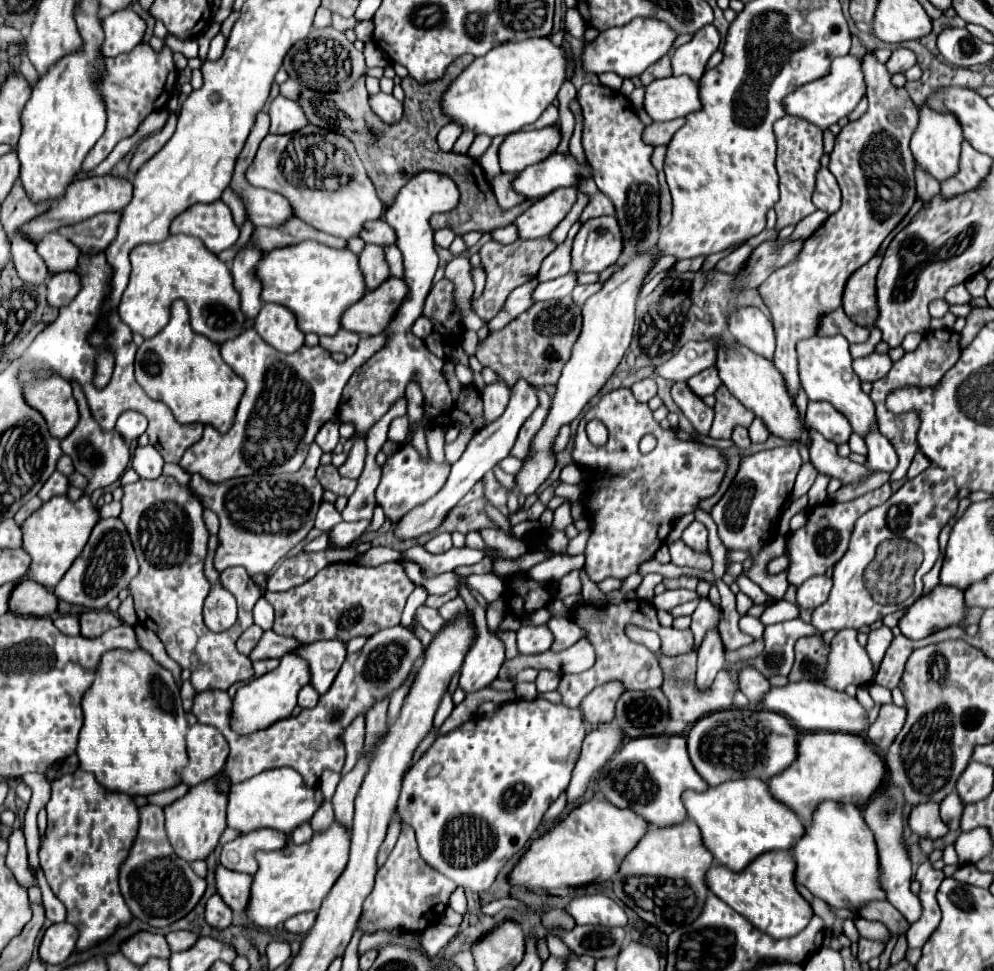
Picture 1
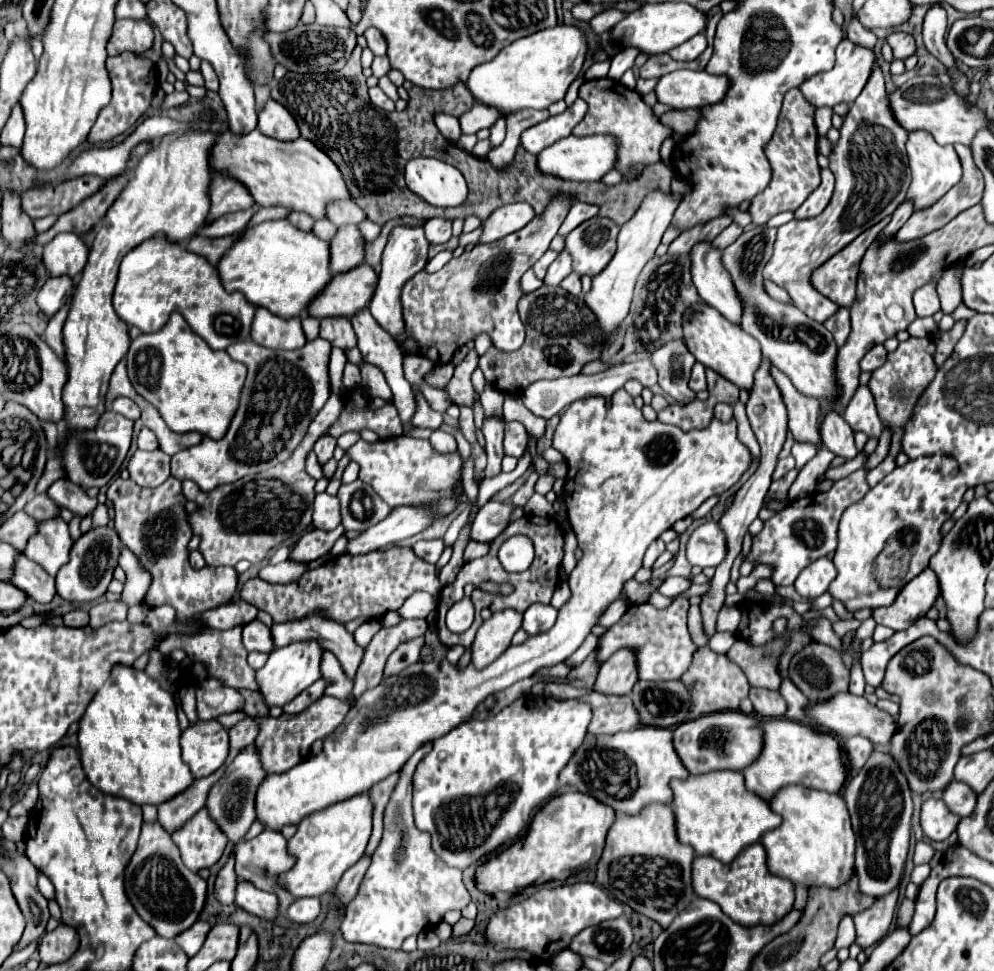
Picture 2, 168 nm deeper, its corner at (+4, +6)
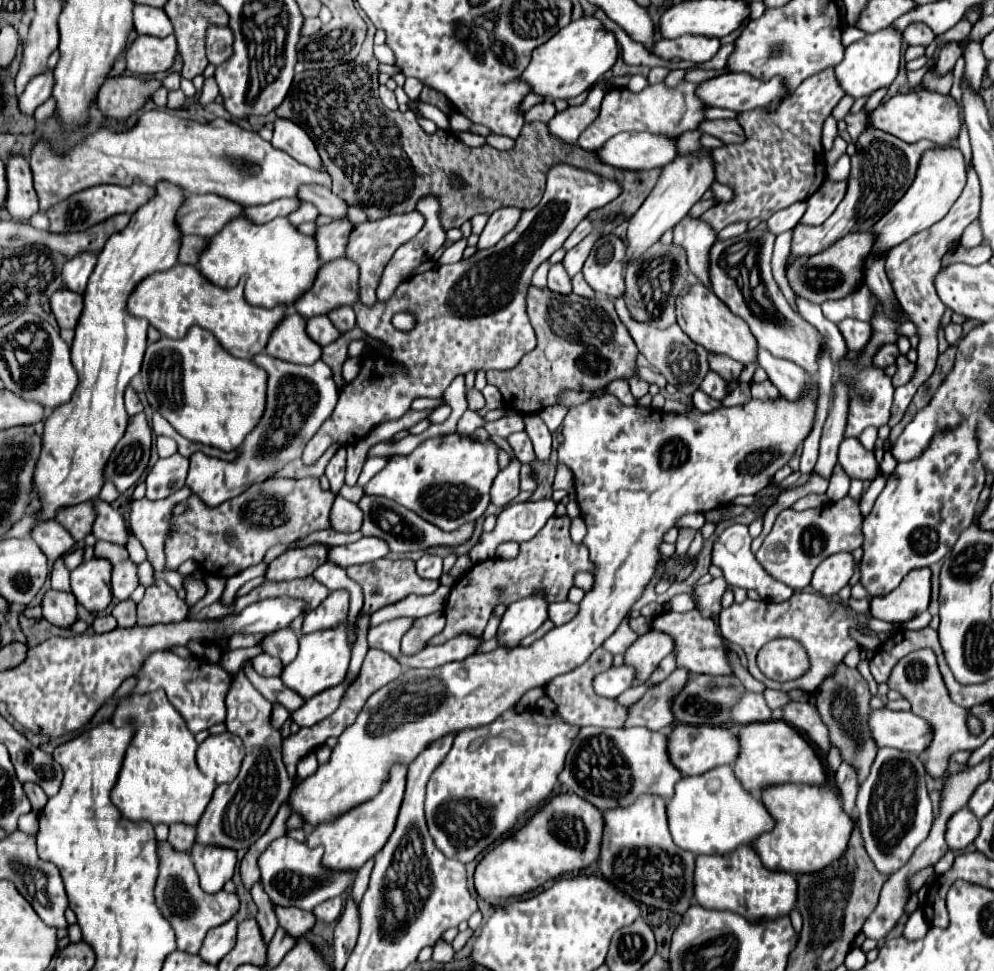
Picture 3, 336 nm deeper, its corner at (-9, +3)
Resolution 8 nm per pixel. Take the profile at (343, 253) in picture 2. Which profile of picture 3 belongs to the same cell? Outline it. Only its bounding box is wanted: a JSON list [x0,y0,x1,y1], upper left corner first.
[313,221,353,263]

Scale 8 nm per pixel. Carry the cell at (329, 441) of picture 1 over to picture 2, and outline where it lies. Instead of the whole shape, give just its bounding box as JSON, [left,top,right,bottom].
[314,434,336,464]

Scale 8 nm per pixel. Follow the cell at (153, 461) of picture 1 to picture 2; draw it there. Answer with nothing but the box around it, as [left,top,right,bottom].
[128,450,170,486]

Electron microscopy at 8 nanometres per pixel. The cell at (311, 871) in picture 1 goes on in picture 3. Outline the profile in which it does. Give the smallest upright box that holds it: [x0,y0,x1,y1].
[307,763,407,869]

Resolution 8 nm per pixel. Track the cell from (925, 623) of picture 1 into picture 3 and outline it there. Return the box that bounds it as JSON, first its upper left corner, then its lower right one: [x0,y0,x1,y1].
[869,567,931,623]

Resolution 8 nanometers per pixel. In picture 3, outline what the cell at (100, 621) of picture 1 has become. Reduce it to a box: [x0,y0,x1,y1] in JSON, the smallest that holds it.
[113,599,135,627]

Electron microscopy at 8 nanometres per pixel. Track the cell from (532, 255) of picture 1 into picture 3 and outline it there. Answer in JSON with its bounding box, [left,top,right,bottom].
[301,163,621,465]

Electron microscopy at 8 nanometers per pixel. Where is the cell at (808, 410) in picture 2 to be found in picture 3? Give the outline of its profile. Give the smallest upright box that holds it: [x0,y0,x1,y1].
[757,349,815,399]

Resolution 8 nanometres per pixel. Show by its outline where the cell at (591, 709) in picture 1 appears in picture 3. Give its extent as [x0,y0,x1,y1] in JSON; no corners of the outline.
[625,629,675,687]

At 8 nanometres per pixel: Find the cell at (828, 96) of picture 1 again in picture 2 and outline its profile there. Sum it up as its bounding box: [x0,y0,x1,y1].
[800,40,876,108]

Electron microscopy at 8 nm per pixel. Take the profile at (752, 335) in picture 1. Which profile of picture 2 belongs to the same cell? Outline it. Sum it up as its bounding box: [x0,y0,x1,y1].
[692,244,744,324]

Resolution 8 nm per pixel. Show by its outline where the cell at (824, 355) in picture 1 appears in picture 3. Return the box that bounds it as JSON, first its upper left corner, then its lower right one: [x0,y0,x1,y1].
[709,229,823,375]

